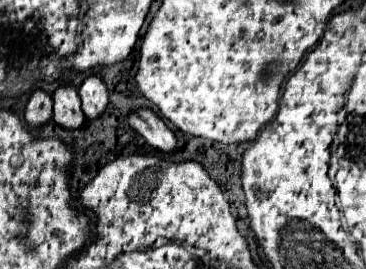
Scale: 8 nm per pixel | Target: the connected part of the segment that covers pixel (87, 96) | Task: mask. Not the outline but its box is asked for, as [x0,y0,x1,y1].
[79,75,109,119]

